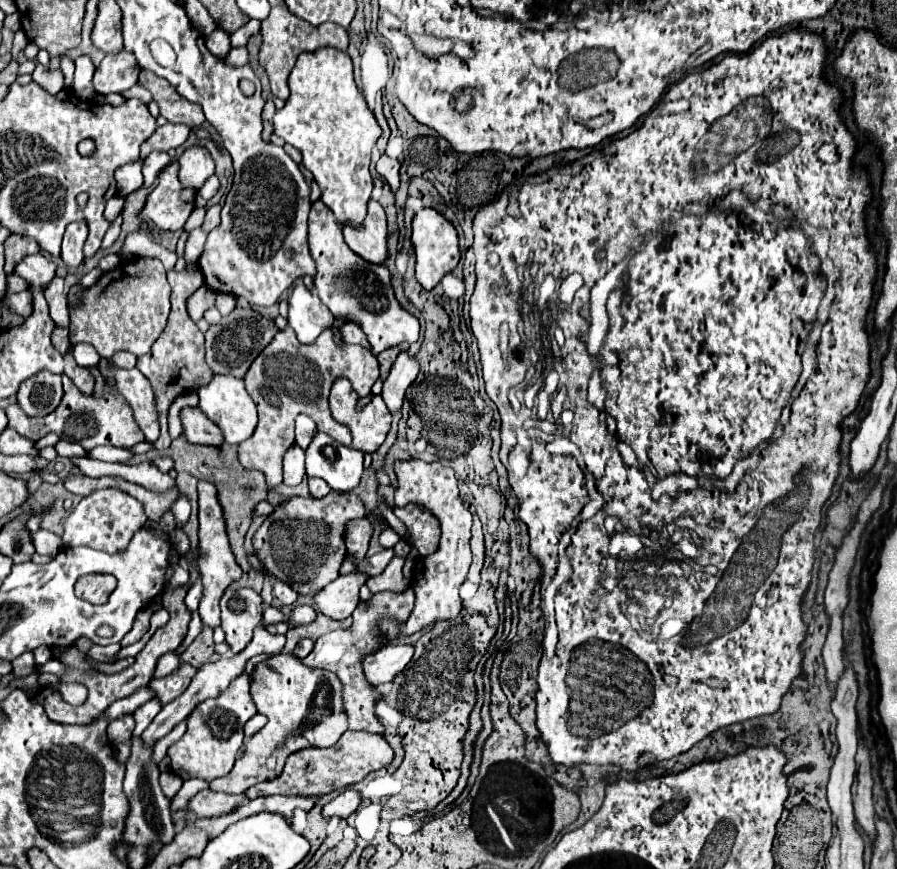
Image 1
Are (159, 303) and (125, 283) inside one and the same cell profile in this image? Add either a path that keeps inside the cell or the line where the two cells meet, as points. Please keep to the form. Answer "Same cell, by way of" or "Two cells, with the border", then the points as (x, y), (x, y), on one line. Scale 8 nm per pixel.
Same cell, by way of (143, 289)

